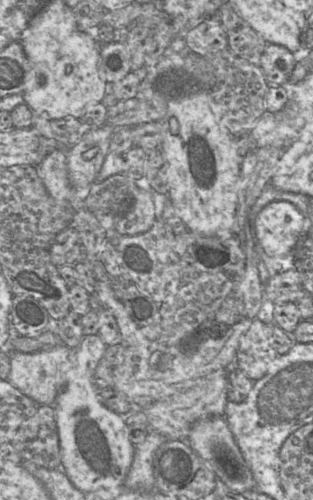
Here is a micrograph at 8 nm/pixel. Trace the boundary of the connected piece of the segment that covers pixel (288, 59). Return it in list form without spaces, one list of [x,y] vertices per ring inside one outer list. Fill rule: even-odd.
[[[267,43],[261,55],[259,68],[267,85],[279,87],[288,81],[295,64],[294,55],[288,49]]]

